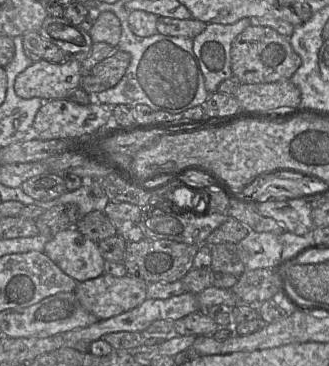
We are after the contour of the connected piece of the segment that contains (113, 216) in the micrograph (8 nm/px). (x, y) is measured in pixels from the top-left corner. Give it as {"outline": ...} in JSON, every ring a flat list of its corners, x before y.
{"outline":[[108,201,104,212,115,226,117,234,126,242,138,242,145,237,142,231,142,211,137,205]]}

